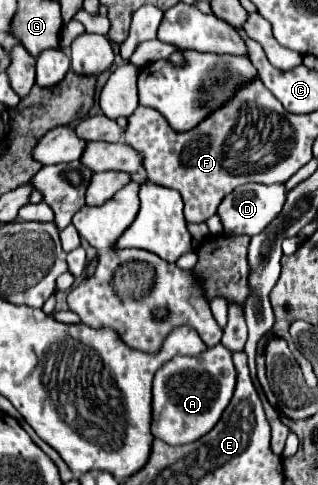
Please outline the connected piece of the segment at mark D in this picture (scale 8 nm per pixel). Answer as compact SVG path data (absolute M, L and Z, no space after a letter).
M244 184L244 186L236 188L228 196L224 196L224 200L220 202L220 208L216 212L220 216L224 234L226 236L242 236L242 234L254 236L256 232L262 232L278 216L278 212L282 210L284 198L286 198L284 184L270 184L270 186Z

